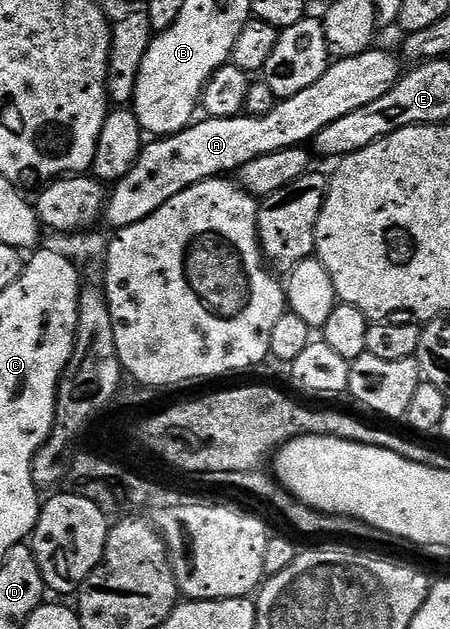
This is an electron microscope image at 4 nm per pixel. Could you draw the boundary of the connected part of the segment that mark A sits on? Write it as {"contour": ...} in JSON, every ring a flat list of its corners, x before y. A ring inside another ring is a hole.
{"contour":[[377,51,334,59,315,86,307,86,307,90,300,94,280,101,262,116,242,114,231,118,201,118,182,132,150,139,142,147,135,166,112,185,103,213,104,223,116,230,143,222,143,218,155,214,163,202,175,198,175,194,195,186,200,180,236,173,247,162,263,154,308,145,319,130,335,122,335,118,359,110,359,106,371,106,375,98,383,98,387,90,394,88,403,75,402,61,396,55]]}

